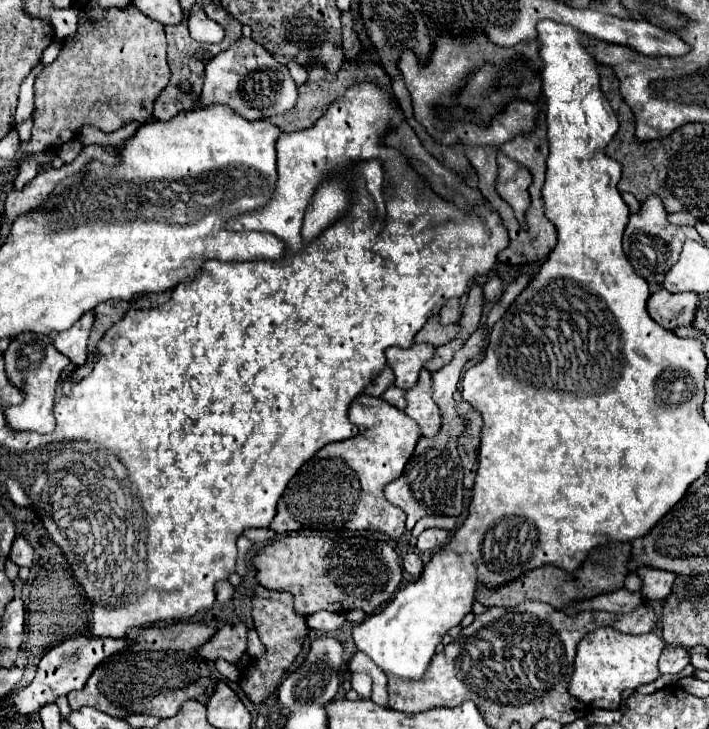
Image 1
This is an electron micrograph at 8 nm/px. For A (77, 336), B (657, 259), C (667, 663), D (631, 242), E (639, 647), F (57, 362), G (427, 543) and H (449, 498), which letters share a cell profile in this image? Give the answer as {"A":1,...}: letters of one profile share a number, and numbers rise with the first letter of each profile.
{"A":1,"B":2,"C":3,"D":2,"E":4,"F":5,"G":6,"H":7}

